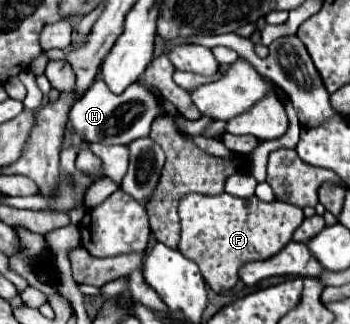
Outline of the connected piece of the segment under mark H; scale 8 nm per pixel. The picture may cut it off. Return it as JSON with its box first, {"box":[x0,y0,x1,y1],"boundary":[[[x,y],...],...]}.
{"box":[71,77,161,145],"boundary":[[[99,77],[87,93],[71,107],[71,123],[73,135],[85,137],[91,143],[105,143],[105,145],[127,145],[135,139],[147,137],[153,119],[161,113],[159,99],[153,97],[149,89],[145,89],[139,81],[131,83],[121,95],[109,91],[105,81]]]}

